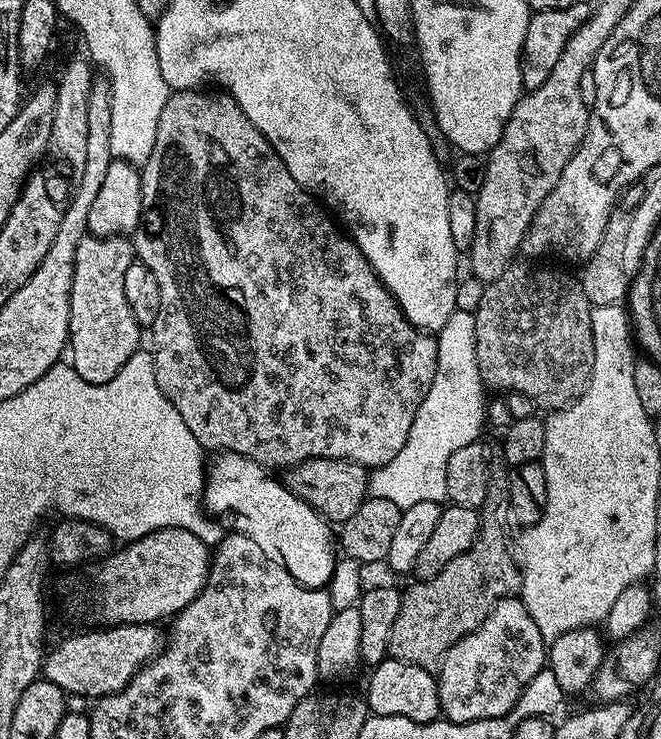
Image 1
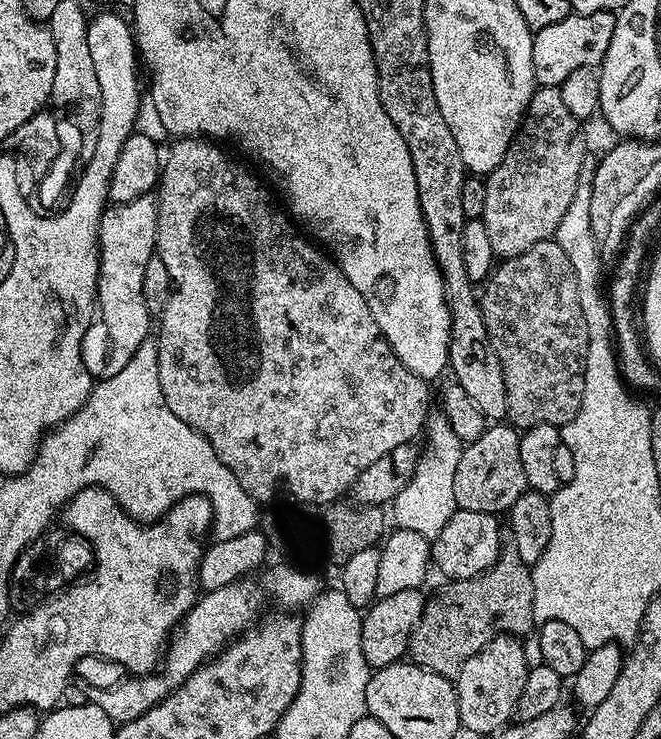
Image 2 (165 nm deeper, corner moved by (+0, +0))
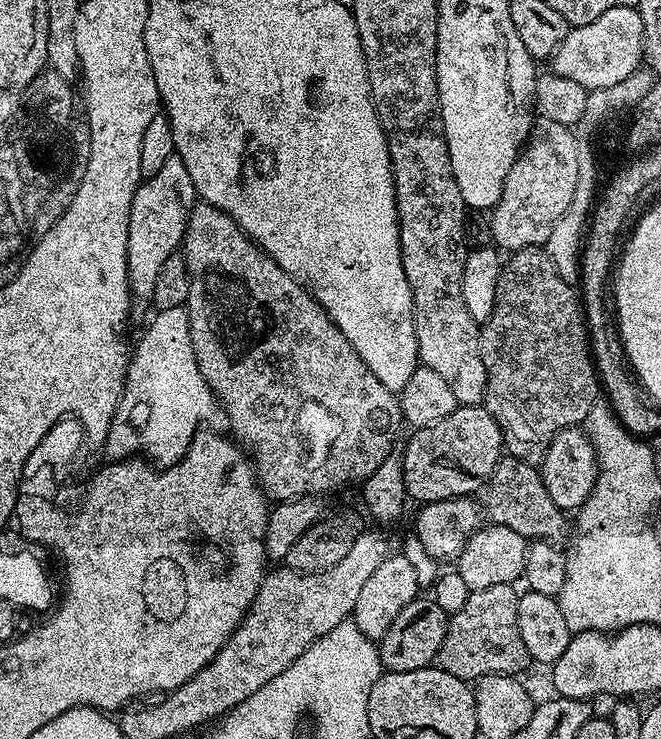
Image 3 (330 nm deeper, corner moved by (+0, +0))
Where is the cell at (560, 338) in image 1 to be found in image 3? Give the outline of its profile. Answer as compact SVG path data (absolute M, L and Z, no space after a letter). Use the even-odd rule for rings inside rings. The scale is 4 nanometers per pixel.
M543 247L520 248L503 261L498 278L498 290L494 294L494 310L480 329L480 349L482 350L482 363L486 365L486 394L483 407L488 409L494 422L498 422L504 435L507 451L517 460L524 460L533 466L539 465L544 459L544 452L550 446L550 442L559 432L583 425L586 414L590 414L590 406L597 404L602 392L600 378L596 374L596 363L592 360L592 350L588 343L588 326L584 322L582 301L573 285L562 282L562 278L558 278L558 270L554 270L554 262L550 262Z

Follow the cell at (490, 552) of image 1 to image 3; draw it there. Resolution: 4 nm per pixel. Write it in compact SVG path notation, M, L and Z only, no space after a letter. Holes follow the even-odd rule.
M510 584L486 586L469 591L464 604L448 618L448 629L440 647L438 666L454 678L475 682L481 676L499 674L516 676L520 674L530 657L522 634L518 634L517 589Z

